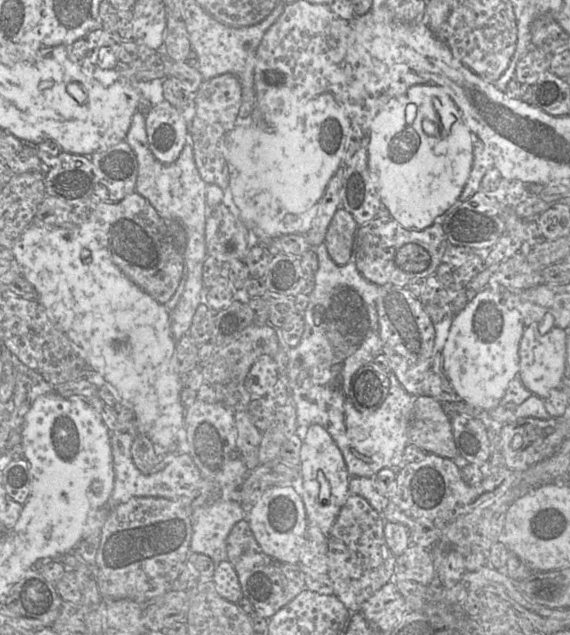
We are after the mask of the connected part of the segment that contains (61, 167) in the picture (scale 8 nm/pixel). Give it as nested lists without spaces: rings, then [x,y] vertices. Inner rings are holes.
[[[60,152],[54,163],[43,173],[45,193],[66,201],[70,205],[77,205],[91,196],[94,189],[94,175],[92,163],[88,156]]]

